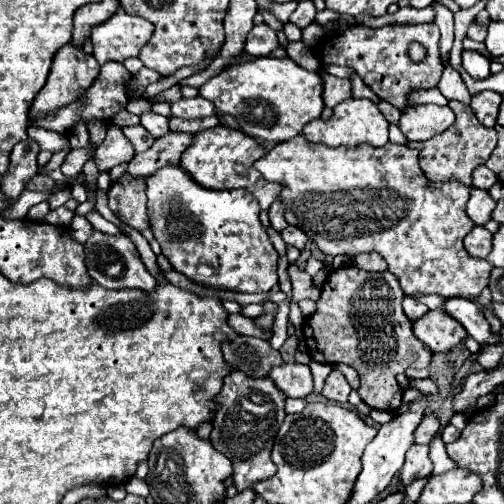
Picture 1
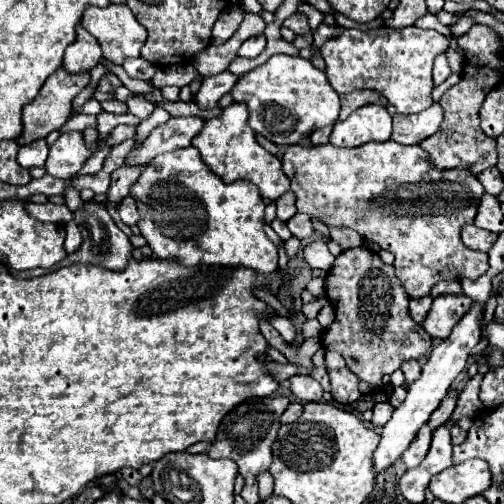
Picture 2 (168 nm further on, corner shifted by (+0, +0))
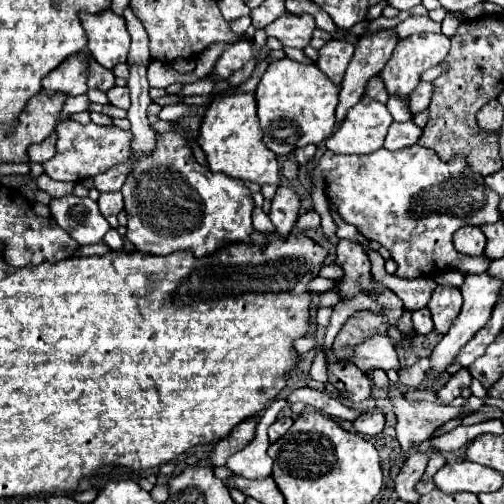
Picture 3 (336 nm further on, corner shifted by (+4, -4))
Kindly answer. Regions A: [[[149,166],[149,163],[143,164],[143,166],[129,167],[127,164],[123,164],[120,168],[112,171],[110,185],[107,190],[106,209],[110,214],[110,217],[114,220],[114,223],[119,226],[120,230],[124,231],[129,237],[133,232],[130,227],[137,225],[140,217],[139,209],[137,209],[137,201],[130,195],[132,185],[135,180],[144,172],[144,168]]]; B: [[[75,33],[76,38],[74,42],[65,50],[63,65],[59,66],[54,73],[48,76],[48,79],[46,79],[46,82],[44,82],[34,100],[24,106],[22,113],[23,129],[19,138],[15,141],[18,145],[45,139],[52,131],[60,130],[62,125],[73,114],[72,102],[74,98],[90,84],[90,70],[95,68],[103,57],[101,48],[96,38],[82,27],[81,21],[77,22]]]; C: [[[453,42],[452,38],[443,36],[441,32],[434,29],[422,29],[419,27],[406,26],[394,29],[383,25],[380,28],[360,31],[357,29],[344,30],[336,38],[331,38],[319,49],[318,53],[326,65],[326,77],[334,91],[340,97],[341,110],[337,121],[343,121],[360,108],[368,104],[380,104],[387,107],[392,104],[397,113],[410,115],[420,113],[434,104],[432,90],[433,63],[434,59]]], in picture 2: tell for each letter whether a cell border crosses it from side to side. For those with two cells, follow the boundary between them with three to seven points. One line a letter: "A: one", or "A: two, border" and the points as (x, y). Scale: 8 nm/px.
A: two, border (129, 195), (126, 195), (115, 206), (118, 217), (129, 227)
B: two, border (62, 67), (73, 74), (83, 70), (89, 71)
C: two, border (339, 95), (356, 89), (369, 88), (377, 91), (389, 103)

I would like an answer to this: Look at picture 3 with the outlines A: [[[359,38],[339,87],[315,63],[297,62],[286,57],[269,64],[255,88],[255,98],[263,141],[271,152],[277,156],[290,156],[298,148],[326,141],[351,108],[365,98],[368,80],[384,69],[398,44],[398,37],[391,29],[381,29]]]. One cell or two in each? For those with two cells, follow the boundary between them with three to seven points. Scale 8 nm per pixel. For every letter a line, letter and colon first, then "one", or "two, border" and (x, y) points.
A: two, border (339, 87), (337, 106), (334, 111), (337, 125)

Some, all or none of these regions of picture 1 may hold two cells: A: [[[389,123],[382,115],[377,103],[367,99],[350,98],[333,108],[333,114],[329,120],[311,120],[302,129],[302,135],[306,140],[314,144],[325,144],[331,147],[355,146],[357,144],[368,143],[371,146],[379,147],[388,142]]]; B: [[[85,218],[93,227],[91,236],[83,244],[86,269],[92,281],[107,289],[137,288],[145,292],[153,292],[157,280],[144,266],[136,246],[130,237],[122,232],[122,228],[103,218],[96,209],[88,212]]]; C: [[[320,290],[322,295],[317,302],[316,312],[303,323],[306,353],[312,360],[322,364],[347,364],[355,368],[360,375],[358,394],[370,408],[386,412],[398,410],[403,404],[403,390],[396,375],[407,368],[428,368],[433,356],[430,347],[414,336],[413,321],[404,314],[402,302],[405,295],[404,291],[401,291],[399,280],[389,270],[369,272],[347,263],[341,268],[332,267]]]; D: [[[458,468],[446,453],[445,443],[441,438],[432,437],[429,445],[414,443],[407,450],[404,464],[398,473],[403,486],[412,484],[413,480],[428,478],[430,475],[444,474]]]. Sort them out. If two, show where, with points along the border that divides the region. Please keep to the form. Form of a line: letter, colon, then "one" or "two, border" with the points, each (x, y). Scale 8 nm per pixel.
A: one
B: two, border (93, 229), (98, 229), (103, 233), (110, 233), (112, 235), (121, 232)
C: one
D: two, border (429, 445), (428, 455), (433, 474)

